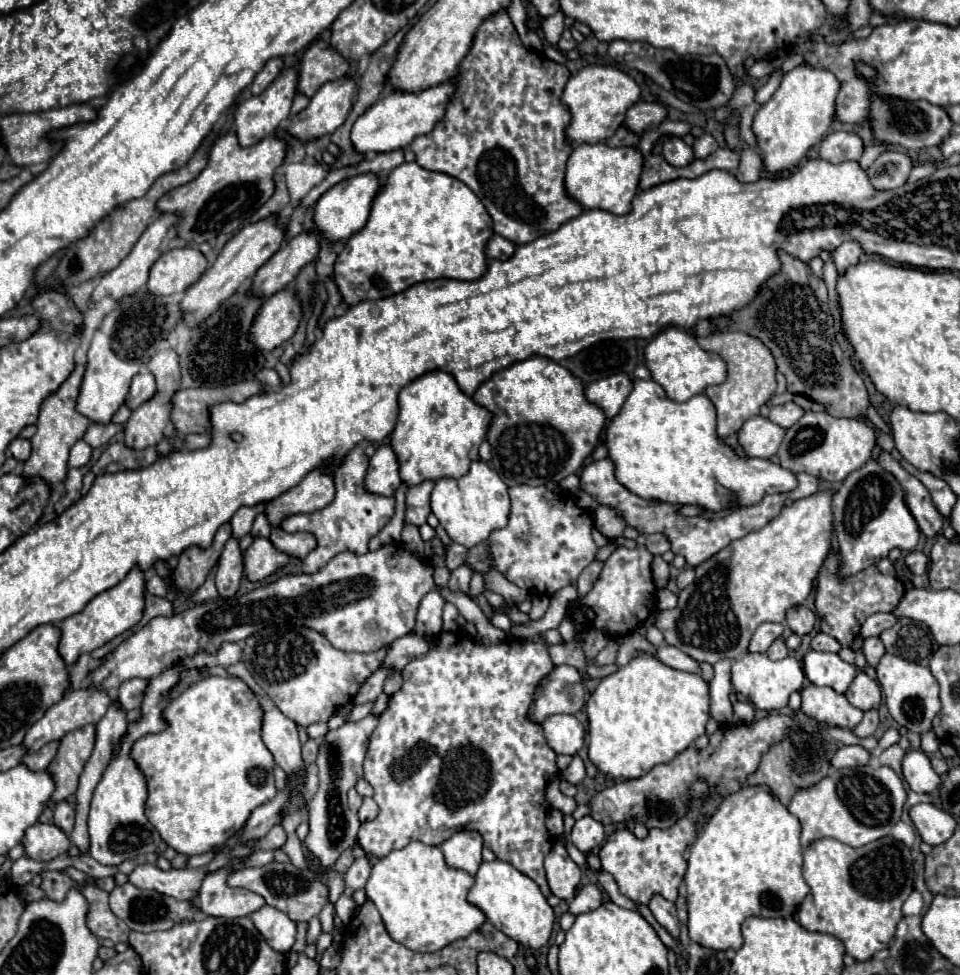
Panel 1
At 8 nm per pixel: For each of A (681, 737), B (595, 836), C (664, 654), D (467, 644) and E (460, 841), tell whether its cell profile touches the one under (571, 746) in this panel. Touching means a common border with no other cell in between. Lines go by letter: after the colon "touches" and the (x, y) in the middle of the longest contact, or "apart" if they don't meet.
A: touches (585, 735)
B: apart
C: apart
D: touches (546, 740)
E: apart

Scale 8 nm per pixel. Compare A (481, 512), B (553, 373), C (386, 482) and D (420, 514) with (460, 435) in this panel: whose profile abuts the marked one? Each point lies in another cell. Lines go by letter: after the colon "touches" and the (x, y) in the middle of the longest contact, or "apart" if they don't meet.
A: touches (460, 475)
B: touches (488, 410)
C: touches (396, 461)
D: touches (422, 481)

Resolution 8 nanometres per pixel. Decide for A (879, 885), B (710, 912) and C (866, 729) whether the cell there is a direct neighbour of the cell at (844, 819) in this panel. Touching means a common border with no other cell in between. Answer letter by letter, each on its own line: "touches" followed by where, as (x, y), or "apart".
A: touches (845, 843)
B: touches (800, 826)
C: apart

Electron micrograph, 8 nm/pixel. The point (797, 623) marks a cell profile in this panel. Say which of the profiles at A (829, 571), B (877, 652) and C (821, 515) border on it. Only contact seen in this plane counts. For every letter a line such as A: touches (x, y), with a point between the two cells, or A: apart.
A: touches (816, 614)
B: apart
C: touches (789, 609)

